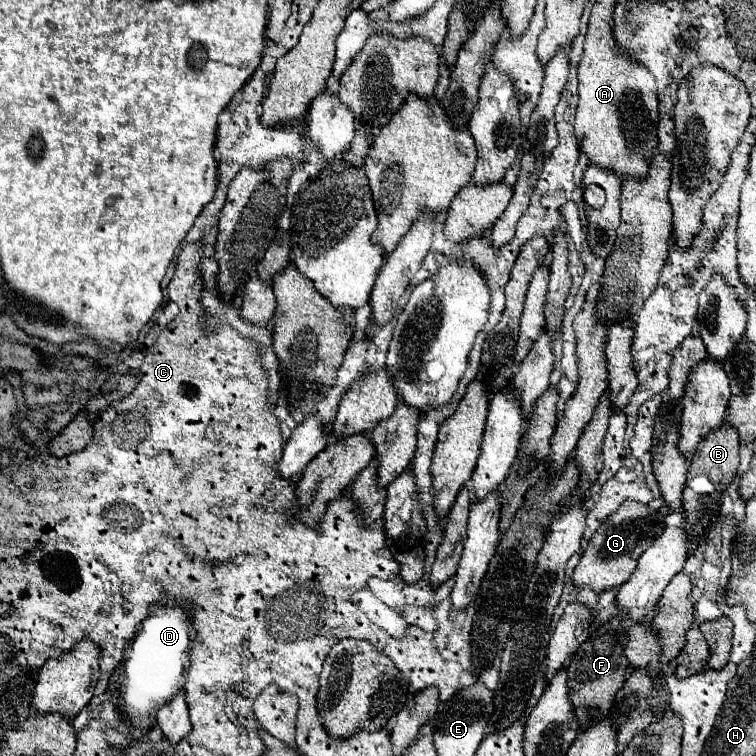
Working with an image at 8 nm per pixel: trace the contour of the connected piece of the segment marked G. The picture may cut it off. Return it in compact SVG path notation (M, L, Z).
M625 500L617 512L613 512L605 524L591 536L589 546L581 554L581 560L573 572L573 584L581 588L591 588L603 592L611 586L621 586L629 580L631 572L637 566L637 558L655 542L655 536L661 536L665 530L665 518L659 510L649 508L647 504Z

